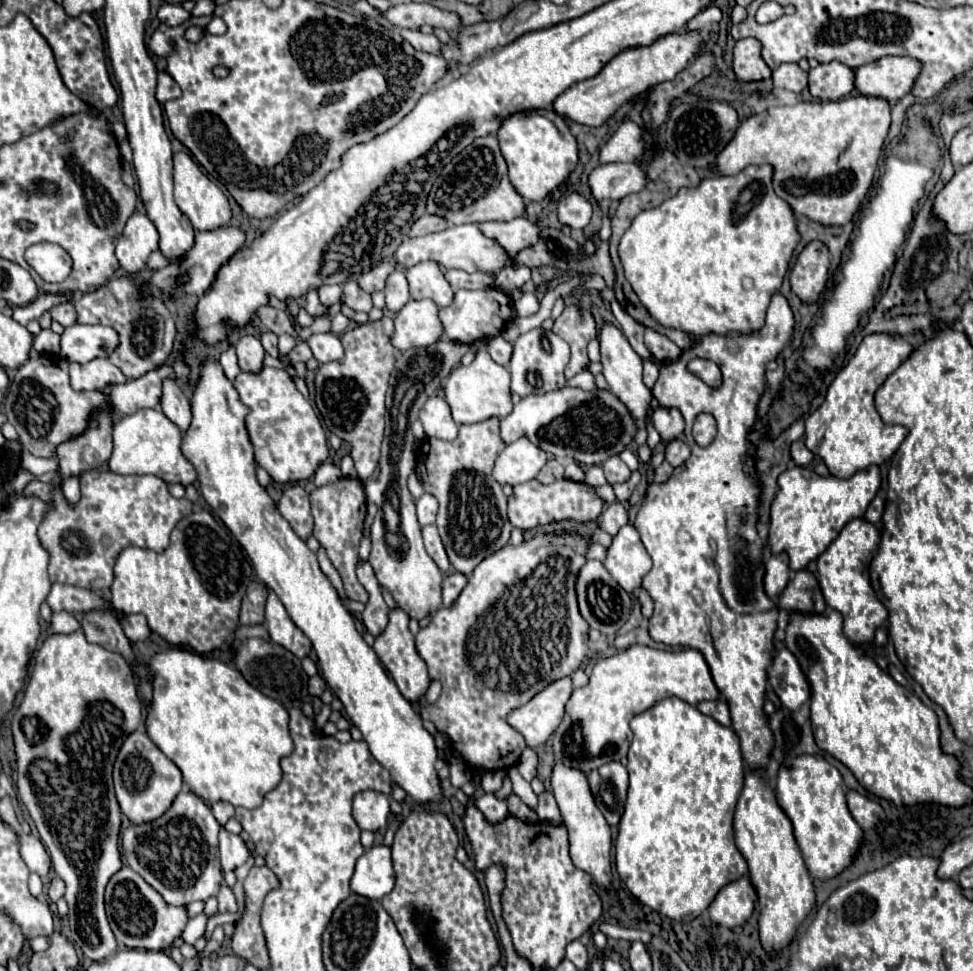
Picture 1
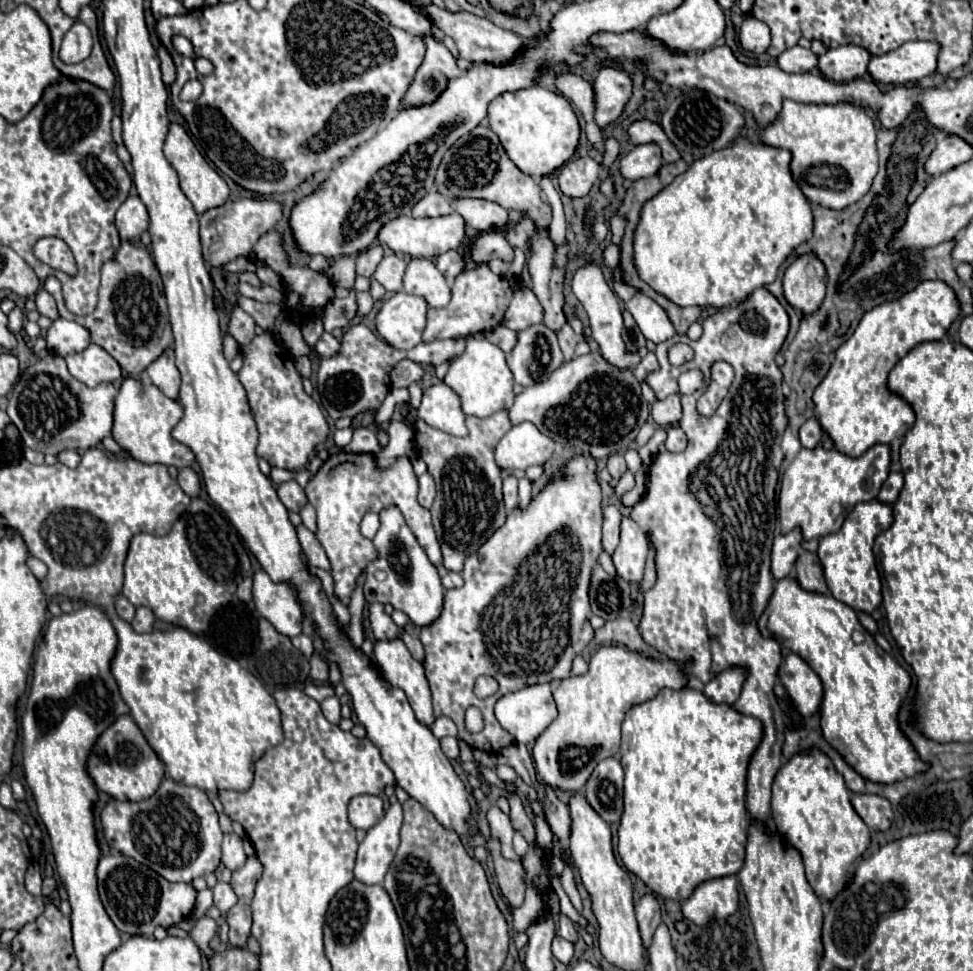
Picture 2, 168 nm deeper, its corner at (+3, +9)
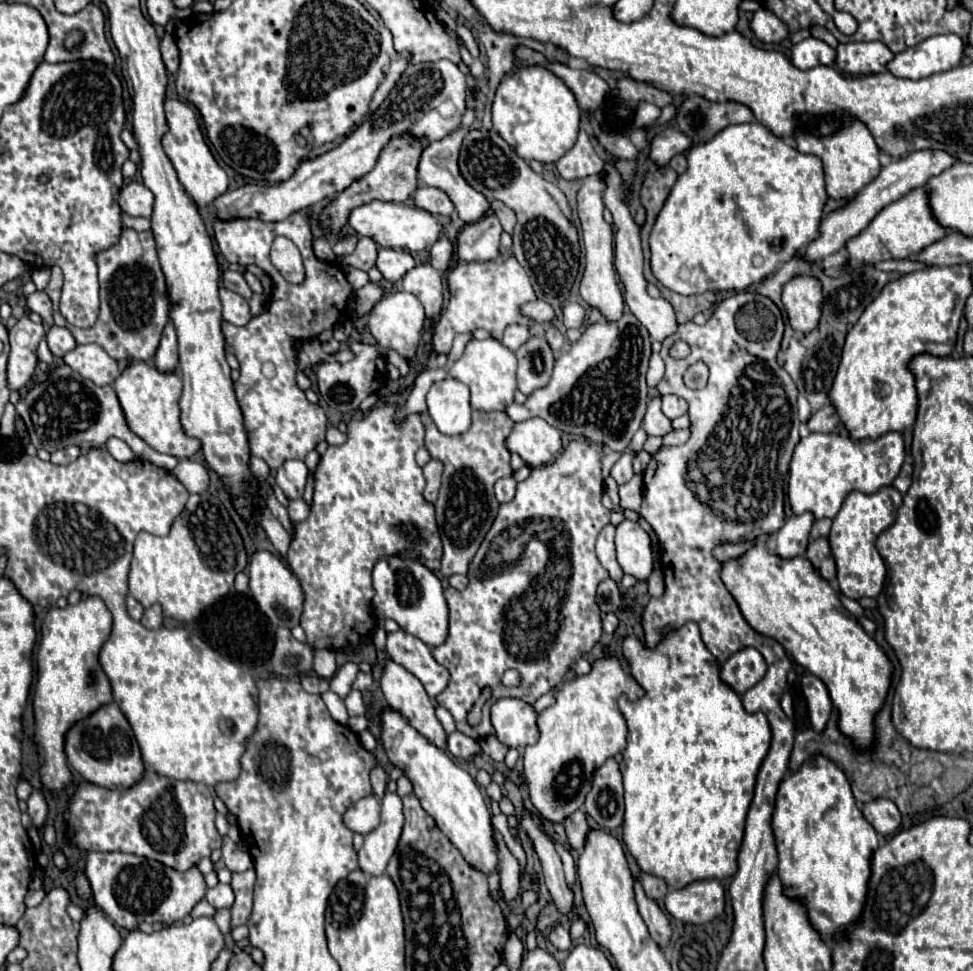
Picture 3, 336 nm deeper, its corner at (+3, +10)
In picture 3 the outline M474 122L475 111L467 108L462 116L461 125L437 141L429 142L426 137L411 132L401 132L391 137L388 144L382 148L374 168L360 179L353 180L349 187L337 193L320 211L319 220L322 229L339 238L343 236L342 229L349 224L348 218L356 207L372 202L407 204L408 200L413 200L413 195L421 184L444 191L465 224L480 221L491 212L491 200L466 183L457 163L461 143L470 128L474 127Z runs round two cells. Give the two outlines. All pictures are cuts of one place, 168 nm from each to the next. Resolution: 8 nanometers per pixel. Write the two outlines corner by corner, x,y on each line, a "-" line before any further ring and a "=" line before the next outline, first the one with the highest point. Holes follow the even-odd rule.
470,108
466,109
464,116
462,116
461,125
458,126
450,134
444,136
437,141
429,142
428,147
424,149
423,155
421,155
420,163
418,166
418,178
419,184
424,186
436,187
441,189
448,195
448,198
452,200
455,211
458,212
460,219
465,223
477,223
482,217
485,217
488,212
491,212
491,200
488,200
482,193
474,190
466,183
464,177
462,177
457,159
459,159
459,151
461,143
464,140
464,136
474,127
475,111
=
401,132
389,139
376,160
374,168
360,179
353,180
349,187
337,193
332,201
320,211
320,225
324,231
339,238
342,229
348,225
351,211
356,207
367,205
372,202
407,204
418,190
418,166
424,149
429,141
424,136
417,136
411,132

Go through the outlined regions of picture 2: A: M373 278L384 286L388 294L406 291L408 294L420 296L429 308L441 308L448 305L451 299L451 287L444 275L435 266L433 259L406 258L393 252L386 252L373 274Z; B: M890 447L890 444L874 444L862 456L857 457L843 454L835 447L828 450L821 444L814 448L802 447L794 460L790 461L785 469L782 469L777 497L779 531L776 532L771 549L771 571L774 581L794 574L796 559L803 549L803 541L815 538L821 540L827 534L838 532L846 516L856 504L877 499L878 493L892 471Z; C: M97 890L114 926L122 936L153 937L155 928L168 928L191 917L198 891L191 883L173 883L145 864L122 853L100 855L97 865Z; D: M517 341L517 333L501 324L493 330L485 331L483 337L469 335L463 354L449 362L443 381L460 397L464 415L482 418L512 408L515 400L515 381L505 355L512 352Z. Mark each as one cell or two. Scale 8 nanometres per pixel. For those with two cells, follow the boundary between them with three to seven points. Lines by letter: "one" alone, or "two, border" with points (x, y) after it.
A: two, border (408, 258), (402, 276), (403, 290)
B: two, border (778, 531), (785, 533), (797, 526), (800, 529), (803, 540)
C: one
D: two, border (483, 336), (492, 341), (505, 354)

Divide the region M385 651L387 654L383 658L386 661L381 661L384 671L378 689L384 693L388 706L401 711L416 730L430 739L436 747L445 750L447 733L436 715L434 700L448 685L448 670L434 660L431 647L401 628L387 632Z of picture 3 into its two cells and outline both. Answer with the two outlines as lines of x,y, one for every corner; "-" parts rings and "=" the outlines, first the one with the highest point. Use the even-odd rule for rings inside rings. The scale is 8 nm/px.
398,628
387,632
385,651
387,656
404,665
420,679
430,699
435,700
436,695
448,685
448,670
434,660
431,647
407,631
=
384,655
383,657
386,661
381,661
384,671
382,671
382,677
379,681
378,689
384,693
385,701
389,707
401,711
412,726
416,728
422,735
430,739
436,747
445,750
447,745
447,733
440,724
438,717
436,715
435,702
430,699
424,685
417,679
413,673
410,673
404,665
398,663
392,657

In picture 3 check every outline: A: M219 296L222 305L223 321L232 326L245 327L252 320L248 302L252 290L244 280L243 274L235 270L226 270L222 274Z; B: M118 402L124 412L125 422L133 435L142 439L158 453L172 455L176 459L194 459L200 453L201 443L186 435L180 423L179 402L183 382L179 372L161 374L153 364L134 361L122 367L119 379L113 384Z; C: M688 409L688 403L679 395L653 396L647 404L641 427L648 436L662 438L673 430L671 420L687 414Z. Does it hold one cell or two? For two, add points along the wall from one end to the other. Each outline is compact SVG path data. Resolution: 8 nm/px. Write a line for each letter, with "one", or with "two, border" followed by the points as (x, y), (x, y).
A: two, border (222, 285), (239, 294), (247, 302)
B: one
C: two, border (661, 396), (660, 410), (670, 420)

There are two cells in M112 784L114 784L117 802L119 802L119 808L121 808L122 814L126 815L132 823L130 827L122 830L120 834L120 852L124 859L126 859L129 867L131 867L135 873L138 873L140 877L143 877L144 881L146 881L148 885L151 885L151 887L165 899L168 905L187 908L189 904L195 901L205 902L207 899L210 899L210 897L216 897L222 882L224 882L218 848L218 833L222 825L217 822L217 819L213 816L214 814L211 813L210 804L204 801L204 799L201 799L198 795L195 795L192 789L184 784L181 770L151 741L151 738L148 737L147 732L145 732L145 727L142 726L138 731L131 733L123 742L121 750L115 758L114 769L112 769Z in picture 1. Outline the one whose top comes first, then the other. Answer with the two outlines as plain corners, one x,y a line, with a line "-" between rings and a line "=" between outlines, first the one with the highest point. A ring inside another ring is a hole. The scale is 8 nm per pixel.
143,726
123,742
112,769
112,784
122,814
133,825
143,825
163,816
185,786
181,770
151,741
=
185,785
163,816
143,825
131,824
120,834
120,852
129,867
143,877
168,905
187,908
195,901
205,902
210,897
216,897
224,882
218,848
218,833
222,825
211,812
210,804

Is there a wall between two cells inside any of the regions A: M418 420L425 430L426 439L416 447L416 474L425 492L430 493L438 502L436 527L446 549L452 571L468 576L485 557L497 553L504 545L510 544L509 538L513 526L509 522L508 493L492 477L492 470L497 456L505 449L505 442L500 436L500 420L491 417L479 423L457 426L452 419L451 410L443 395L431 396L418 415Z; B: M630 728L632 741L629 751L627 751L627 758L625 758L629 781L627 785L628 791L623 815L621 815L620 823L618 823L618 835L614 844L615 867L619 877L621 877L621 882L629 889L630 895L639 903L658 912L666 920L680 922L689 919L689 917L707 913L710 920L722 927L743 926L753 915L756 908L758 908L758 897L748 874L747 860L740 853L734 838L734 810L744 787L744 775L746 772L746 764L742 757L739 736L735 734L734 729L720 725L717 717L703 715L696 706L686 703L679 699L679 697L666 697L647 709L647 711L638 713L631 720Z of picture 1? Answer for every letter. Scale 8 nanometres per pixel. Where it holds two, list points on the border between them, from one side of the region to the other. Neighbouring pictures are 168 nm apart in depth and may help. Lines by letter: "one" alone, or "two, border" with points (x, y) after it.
A: two, border (458, 426), (456, 436), (451, 440), (436, 437), (426, 438)
B: two, border (747, 874), (743, 874), (739, 878), (728, 882), (711, 901), (707, 907), (707, 912)

